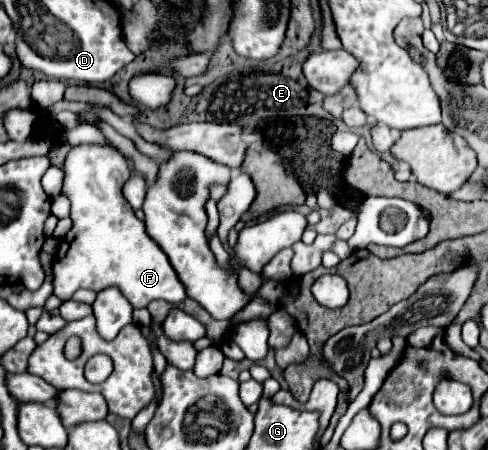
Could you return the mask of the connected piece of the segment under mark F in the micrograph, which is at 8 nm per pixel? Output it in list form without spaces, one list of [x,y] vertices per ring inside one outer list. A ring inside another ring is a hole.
[[[88,144],[74,146],[66,156],[64,174],[66,176],[64,176],[62,192],[66,192],[70,196],[70,202],[72,202],[70,218],[72,218],[74,226],[60,240],[60,246],[54,256],[54,264],[52,264],[54,294],[60,300],[68,300],[72,296],[72,292],[76,292],[80,288],[98,292],[108,286],[118,286],[134,308],[144,308],[152,300],[166,300],[170,304],[184,302],[188,296],[186,296],[184,284],[180,282],[178,274],[174,274],[170,260],[160,250],[160,246],[146,234],[144,222],[134,216],[134,212],[126,200],[124,200],[124,208],[122,208],[122,184],[130,178],[130,170],[128,170],[124,156],[120,152],[116,152],[116,148],[108,148],[108,146],[88,146]]]

